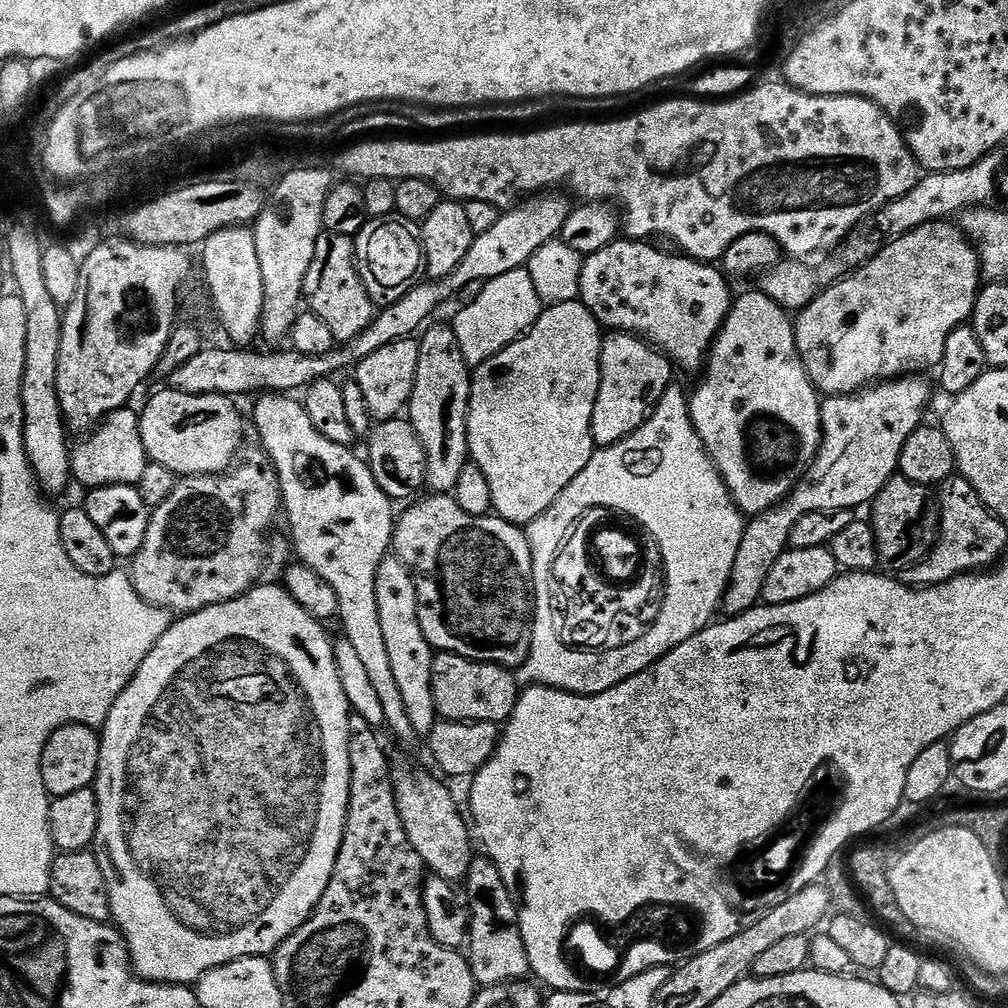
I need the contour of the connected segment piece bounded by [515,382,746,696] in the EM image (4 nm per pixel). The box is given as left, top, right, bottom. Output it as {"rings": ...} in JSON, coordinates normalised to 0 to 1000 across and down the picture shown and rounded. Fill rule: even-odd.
{"rings":[[[674,379],[664,381],[657,391],[657,395],[652,399],[646,415],[636,425],[629,427],[629,431],[622,433],[617,438],[588,448],[585,458],[581,458],[581,466],[577,466],[577,470],[573,470],[573,474],[569,474],[569,478],[565,478],[565,482],[562,482],[562,486],[558,486],[558,490],[554,490],[554,494],[550,494],[550,498],[546,498],[544,505],[538,510],[534,510],[534,514],[530,514],[522,521],[524,541],[528,547],[528,566],[534,569],[534,582],[530,587],[530,615],[533,621],[528,628],[526,649],[521,653],[520,658],[511,664],[512,678],[517,681],[553,683],[559,687],[567,687],[571,690],[592,690],[625,673],[629,673],[629,669],[637,669],[637,665],[649,661],[658,651],[665,649],[665,645],[677,641],[677,637],[688,633],[688,629],[692,629],[697,623],[701,623],[703,619],[707,618],[709,611],[706,610],[709,609],[710,603],[712,607],[718,593],[718,586],[722,584],[724,569],[728,565],[728,554],[732,550],[732,542],[736,538],[739,519],[739,513],[734,505],[726,499],[718,475],[714,473],[709,458],[698,445],[696,435],[687,422],[684,390],[682,388],[679,390],[679,385]],[[587,500],[611,500],[611,504],[623,504],[623,508],[627,508],[627,512],[635,512],[635,516],[639,516],[643,520],[643,524],[647,524],[647,528],[651,528],[651,532],[655,532],[655,542],[643,550],[645,563],[627,563],[627,567],[623,571],[609,571],[603,565],[603,560],[599,556],[579,548],[579,542],[577,542],[579,536],[558,536],[556,538],[557,533],[563,526],[565,514]]]}

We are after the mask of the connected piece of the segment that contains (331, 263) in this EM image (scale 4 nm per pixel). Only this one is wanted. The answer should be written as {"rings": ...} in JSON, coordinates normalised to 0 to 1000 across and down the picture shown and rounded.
{"rings":[[[318,229],[312,244],[312,260],[302,281],[302,298],[305,305],[331,331],[334,339],[350,337],[369,321],[375,309],[374,299],[365,291],[365,285],[359,280],[356,268],[353,267],[353,244],[348,234]]]}

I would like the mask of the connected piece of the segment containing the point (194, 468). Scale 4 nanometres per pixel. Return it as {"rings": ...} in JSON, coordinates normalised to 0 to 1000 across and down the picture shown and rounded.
{"rings":[[[164,384],[164,389],[155,389],[147,397],[143,409],[138,410],[141,438],[147,447],[150,459],[165,462],[165,466],[175,469],[176,473],[209,472],[217,470],[231,459],[234,442],[242,429],[242,417],[234,406],[235,398],[220,391],[185,391],[174,385]]]}

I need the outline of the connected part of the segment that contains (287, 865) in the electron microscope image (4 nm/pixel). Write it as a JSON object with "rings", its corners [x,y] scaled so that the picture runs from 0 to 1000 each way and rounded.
{"rings":[[[259,578],[251,581],[236,593],[225,595],[212,601],[204,601],[195,607],[188,607],[178,612],[176,617],[168,618],[165,629],[157,633],[157,637],[145,649],[141,661],[133,669],[131,676],[121,685],[121,688],[113,696],[109,704],[109,712],[105,712],[99,732],[99,751],[97,752],[97,764],[93,781],[97,792],[97,823],[93,834],[93,844],[97,859],[101,859],[101,871],[107,880],[107,890],[111,900],[110,912],[123,936],[127,938],[129,955],[134,967],[140,972],[150,972],[156,976],[181,976],[184,978],[193,977],[198,969],[208,962],[212,962],[221,956],[232,954],[236,950],[245,948],[269,949],[269,944],[273,945],[279,937],[284,936],[286,930],[301,919],[306,914],[306,910],[313,905],[323,879],[327,879],[327,871],[331,867],[331,859],[335,851],[335,843],[339,839],[341,830],[341,820],[345,811],[345,797],[347,796],[347,744],[345,743],[345,712],[347,703],[343,685],[339,685],[339,673],[335,673],[335,661],[333,660],[333,644],[330,636],[325,636],[325,631],[321,628],[322,620],[311,613],[309,607],[297,599],[286,586],[281,582],[273,583],[270,579]]]}

